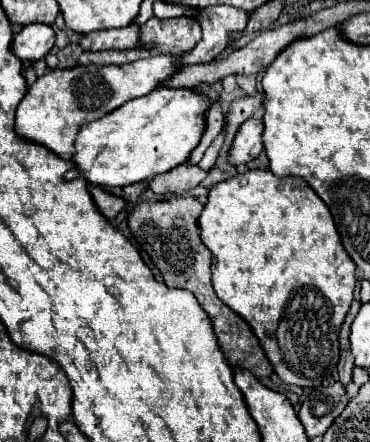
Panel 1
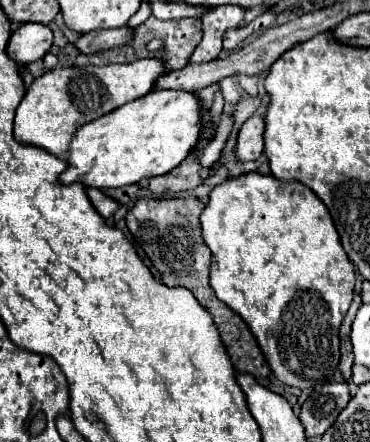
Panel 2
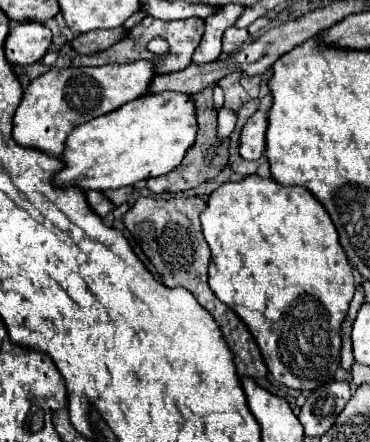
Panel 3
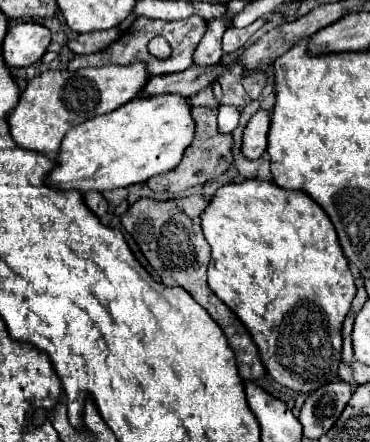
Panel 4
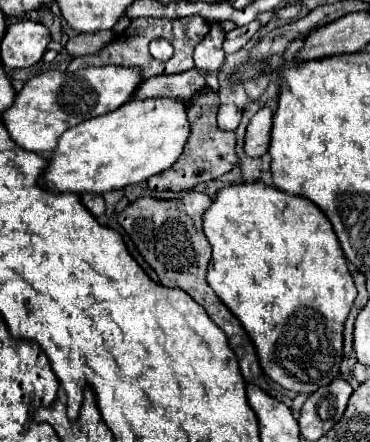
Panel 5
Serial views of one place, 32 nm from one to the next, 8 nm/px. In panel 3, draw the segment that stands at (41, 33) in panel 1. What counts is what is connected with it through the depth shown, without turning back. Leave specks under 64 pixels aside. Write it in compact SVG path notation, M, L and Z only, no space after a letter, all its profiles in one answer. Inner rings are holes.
M22 22L8 32L4 52L12 66L38 62L52 44L52 32L40 22Z

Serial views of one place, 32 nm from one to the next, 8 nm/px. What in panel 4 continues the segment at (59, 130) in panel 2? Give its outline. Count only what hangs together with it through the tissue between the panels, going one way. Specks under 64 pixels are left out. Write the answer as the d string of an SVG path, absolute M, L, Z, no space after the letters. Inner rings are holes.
M144 64L80 68L76 72L68 72L68 70L42 72L28 82L28 86L22 90L16 108L8 114L10 136L18 146L54 158L58 154L64 134L70 128L94 116L108 114L120 108L122 104L130 102L142 92L146 82L148 82L148 74Z

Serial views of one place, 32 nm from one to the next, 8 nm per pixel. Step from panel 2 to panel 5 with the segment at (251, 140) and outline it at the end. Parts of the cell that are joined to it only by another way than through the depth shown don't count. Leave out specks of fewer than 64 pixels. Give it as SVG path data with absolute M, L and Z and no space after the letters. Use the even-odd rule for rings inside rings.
M260 108L256 116L250 120L246 130L246 154L256 158L268 152L270 146L270 130L272 130L272 108Z

